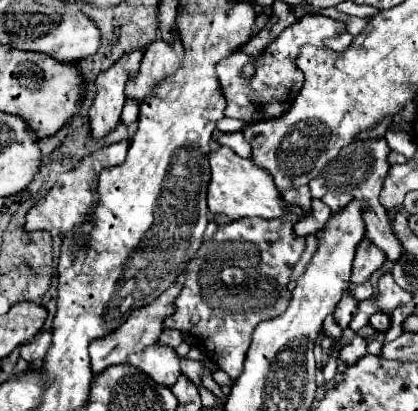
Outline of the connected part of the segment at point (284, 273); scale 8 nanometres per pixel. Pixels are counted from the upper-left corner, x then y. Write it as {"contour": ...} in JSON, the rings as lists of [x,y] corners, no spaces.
{"contour":[[[282,216],[282,218],[278,218],[278,220],[238,220],[238,222],[230,222],[230,224],[222,226],[222,228],[218,228],[218,232],[212,236],[212,240],[210,240],[210,242],[204,242],[204,244],[200,246],[200,250],[194,254],[194,258],[188,262],[188,274],[186,274],[186,282],[184,282],[182,294],[180,294],[178,300],[176,300],[176,312],[174,312],[170,318],[166,318],[164,326],[166,326],[166,328],[182,330],[182,332],[186,332],[186,334],[198,338],[198,342],[204,346],[208,358],[210,358],[220,370],[224,370],[232,380],[236,380],[236,378],[242,374],[242,370],[244,370],[244,360],[246,360],[246,352],[248,352],[250,342],[252,342],[252,332],[254,332],[254,328],[256,328],[262,320],[270,320],[270,318],[276,318],[278,314],[282,314],[282,312],[286,310],[286,304],[290,302],[290,290],[288,290],[286,286],[288,286],[288,282],[290,282],[290,274],[292,274],[294,264],[298,262],[298,258],[302,256],[302,252],[304,252],[304,248],[306,248],[306,240],[300,238],[300,236],[294,232],[294,224],[296,224],[296,222],[298,222],[298,216]]]}

